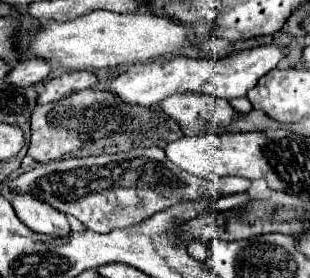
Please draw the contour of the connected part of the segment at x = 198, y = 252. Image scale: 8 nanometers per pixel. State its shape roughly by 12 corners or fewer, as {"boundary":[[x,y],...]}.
{"boundary":[[192,241],[188,254],[200,261],[210,261],[204,241]]}

